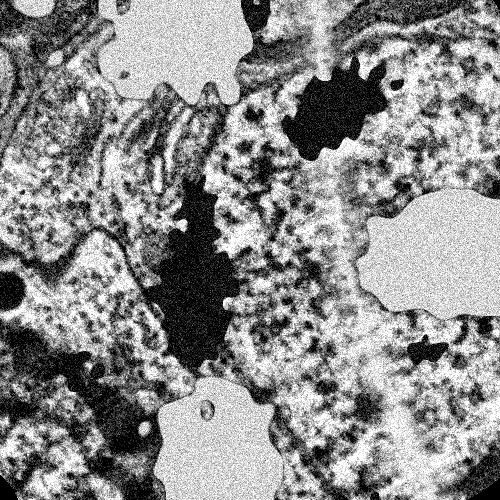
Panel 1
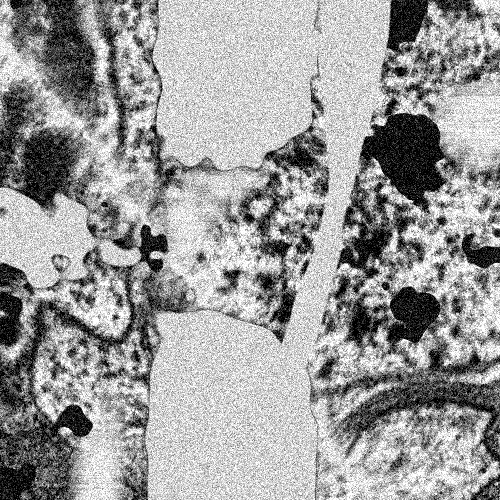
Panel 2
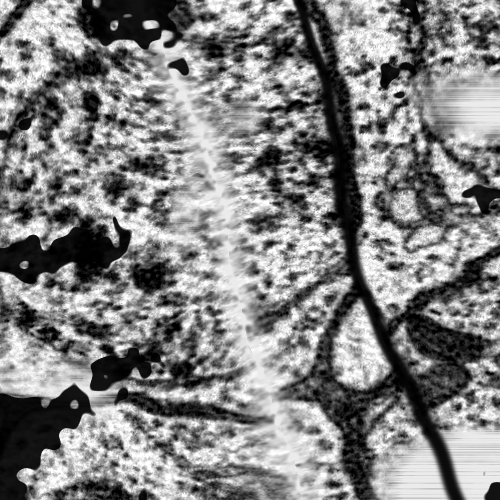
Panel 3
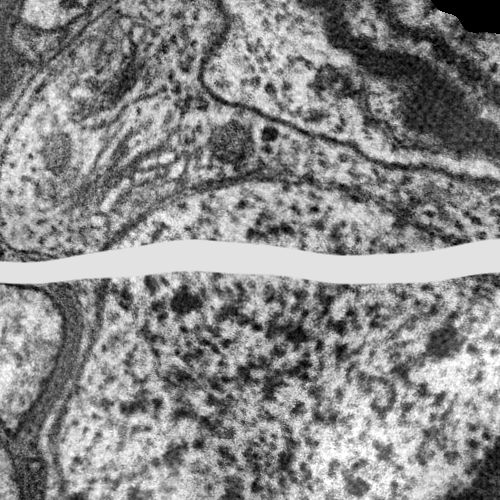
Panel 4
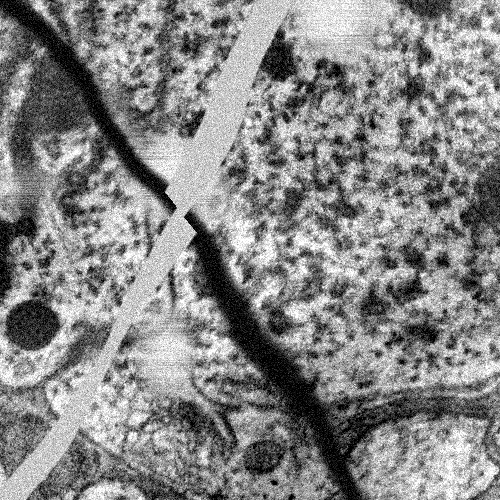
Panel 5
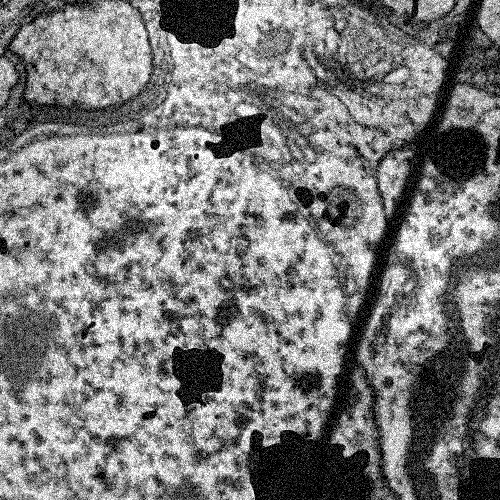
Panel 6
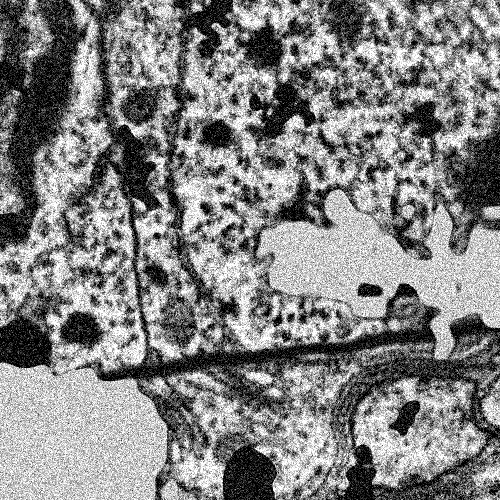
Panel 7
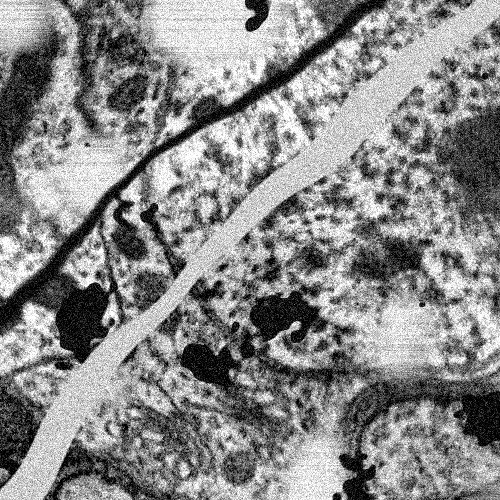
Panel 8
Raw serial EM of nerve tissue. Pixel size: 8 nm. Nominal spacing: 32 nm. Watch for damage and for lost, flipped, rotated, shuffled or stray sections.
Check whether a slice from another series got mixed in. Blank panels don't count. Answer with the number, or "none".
3

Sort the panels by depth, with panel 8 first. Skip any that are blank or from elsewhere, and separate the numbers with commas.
8, 7, 6, 5, 4, 1, 2

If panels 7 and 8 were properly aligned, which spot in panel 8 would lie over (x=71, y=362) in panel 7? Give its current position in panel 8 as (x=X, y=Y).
(x=43, y=318)

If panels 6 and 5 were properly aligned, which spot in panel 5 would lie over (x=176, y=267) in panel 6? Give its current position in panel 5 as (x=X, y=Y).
(x=331, y=258)

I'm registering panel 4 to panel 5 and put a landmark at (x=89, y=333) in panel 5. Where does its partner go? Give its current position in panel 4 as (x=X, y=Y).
(x=218, y=22)

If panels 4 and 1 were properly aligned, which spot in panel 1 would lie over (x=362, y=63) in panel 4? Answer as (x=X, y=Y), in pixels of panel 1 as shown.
(x=102, y=393)

